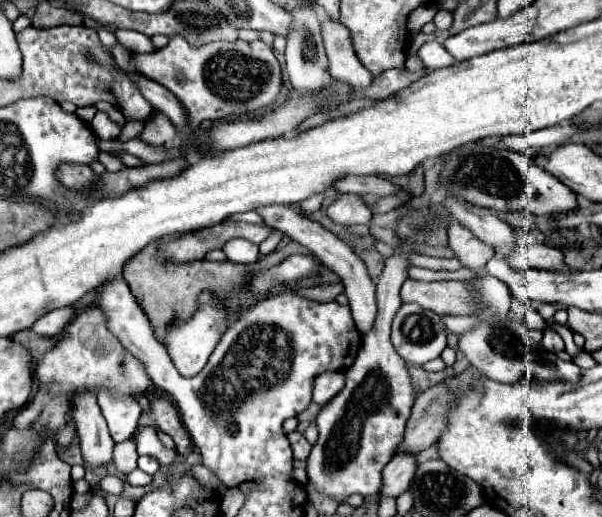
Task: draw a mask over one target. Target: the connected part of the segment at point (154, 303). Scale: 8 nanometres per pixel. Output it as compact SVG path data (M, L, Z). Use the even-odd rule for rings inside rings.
M157 242L149 244L147 248L141 250L141 254L137 254L137 258L131 258L131 262L125 264L123 268L123 278L129 284L135 298L139 300L139 304L143 306L143 310L147 312L157 338L165 334L167 324L171 324L173 320L191 318L191 314L195 312L193 306L197 304L197 296L205 290L213 290L215 294L227 296L227 308L231 312L241 312L247 306L253 306L255 298L245 288L245 282L247 282L245 276L251 274L247 266L233 264L233 262L209 262L209 260L171 266L169 262L163 264L155 258L157 246L159 246Z

